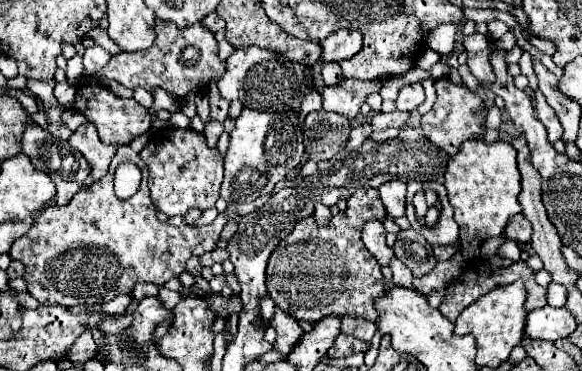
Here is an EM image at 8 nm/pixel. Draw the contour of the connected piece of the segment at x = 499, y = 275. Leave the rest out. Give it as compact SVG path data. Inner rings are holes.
M472 259L470 263L464 263L462 267L462 273L450 283L450 287L446 289L446 295L444 295L444 301L440 305L440 313L444 317L448 317L452 323L456 321L456 317L462 313L462 309L466 309L470 303L474 303L480 295L492 291L494 287L500 287L500 285L510 285L514 281L522 279L524 285L526 285L526 311L534 311L538 307L544 307L546 305L546 289L540 287L536 281L534 281L534 271L524 263L524 261L514 261L510 267L488 267L482 259Z

